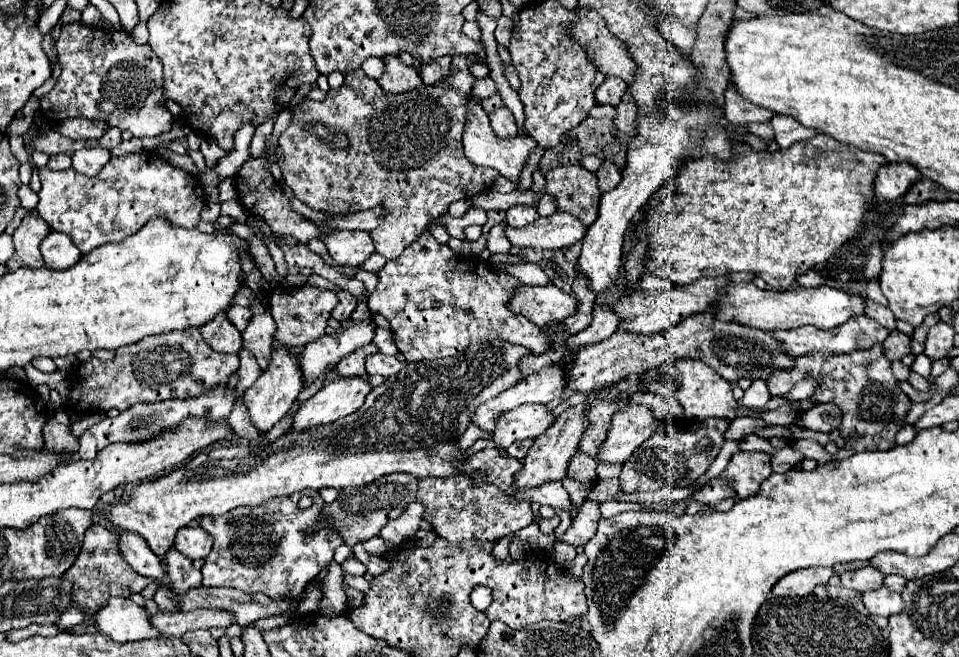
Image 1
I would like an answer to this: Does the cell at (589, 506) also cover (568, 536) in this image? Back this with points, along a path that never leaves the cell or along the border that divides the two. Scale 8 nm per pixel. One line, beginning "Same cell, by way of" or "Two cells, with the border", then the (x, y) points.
Same cell, by way of (573, 532)

